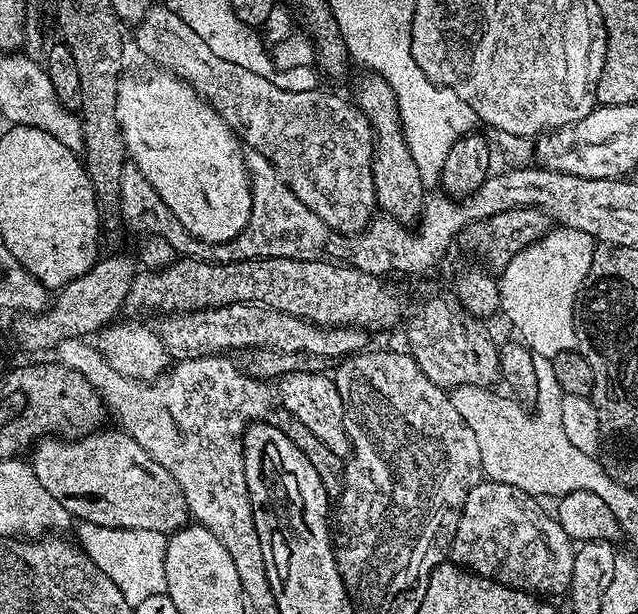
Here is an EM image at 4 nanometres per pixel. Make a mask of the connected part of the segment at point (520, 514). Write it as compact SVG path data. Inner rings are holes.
M483 481L468 493L468 501L464 501L464 509L460 513L460 521L456 525L456 533L450 541L449 558L455 564L465 565L473 574L483 575L485 579L494 579L500 585L511 587L517 591L528 591L539 597L565 596L570 590L572 581L572 565L576 550L575 540L564 533L557 518L537 507L537 502L523 497L520 489L503 483Z

